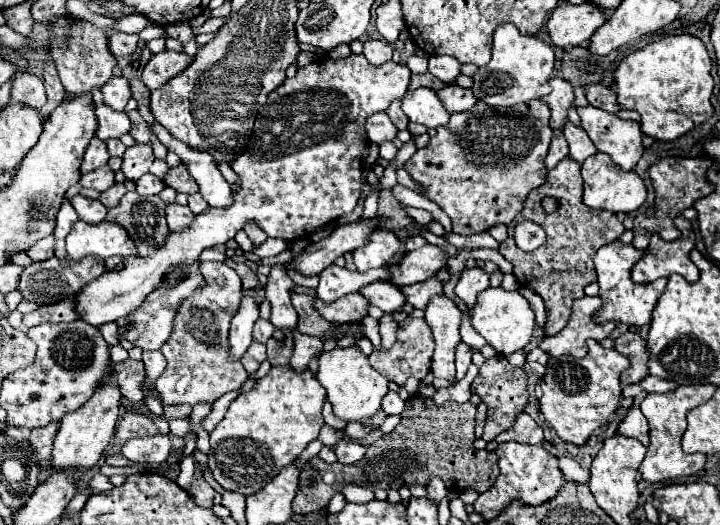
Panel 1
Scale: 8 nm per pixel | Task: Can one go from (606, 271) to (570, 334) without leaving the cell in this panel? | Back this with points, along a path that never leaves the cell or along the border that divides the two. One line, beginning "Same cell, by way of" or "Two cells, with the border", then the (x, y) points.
Two cells, with the border (598, 295), (601, 297), (603, 305), (601, 305), (600, 309), (597, 309), (596, 313), (593, 313), (593, 321), (595, 323), (611, 321), (616, 323)

